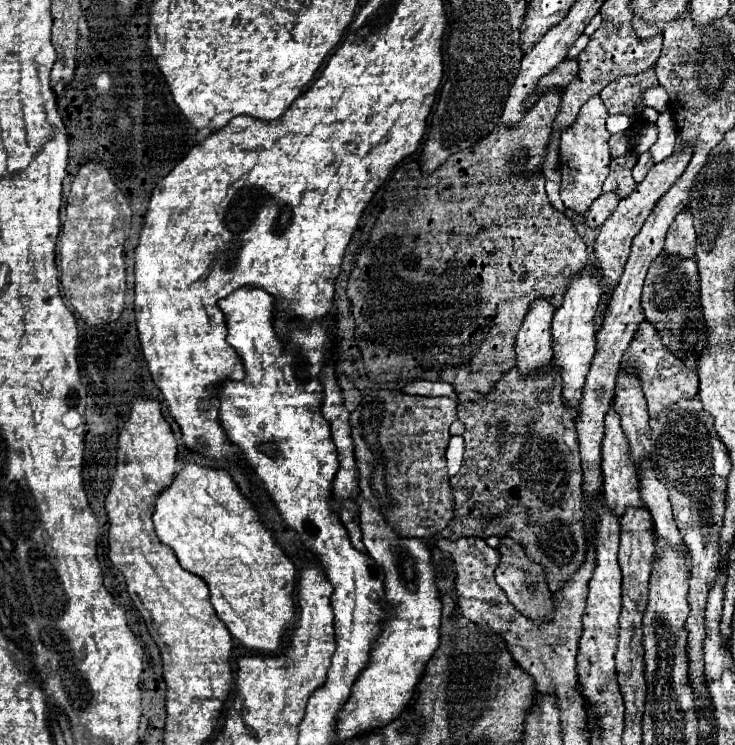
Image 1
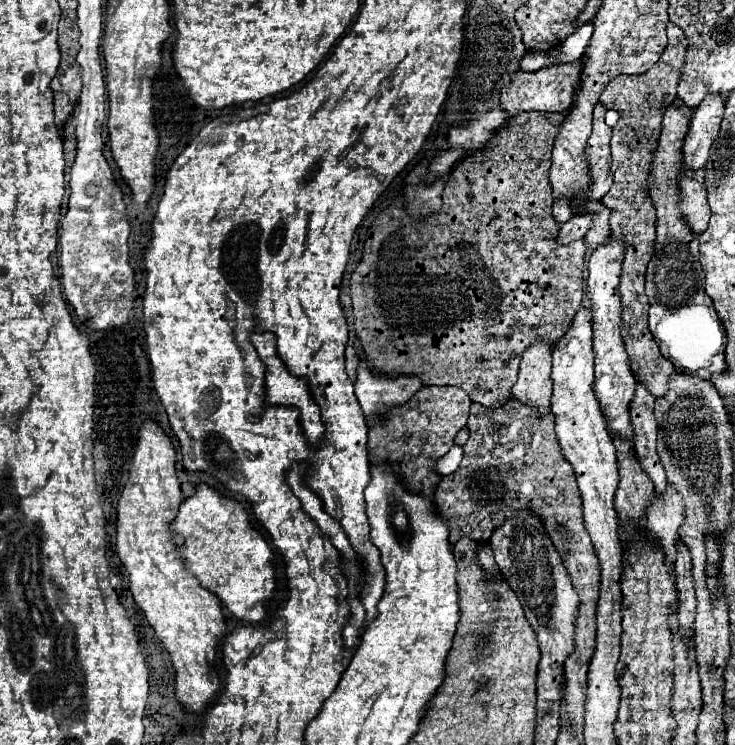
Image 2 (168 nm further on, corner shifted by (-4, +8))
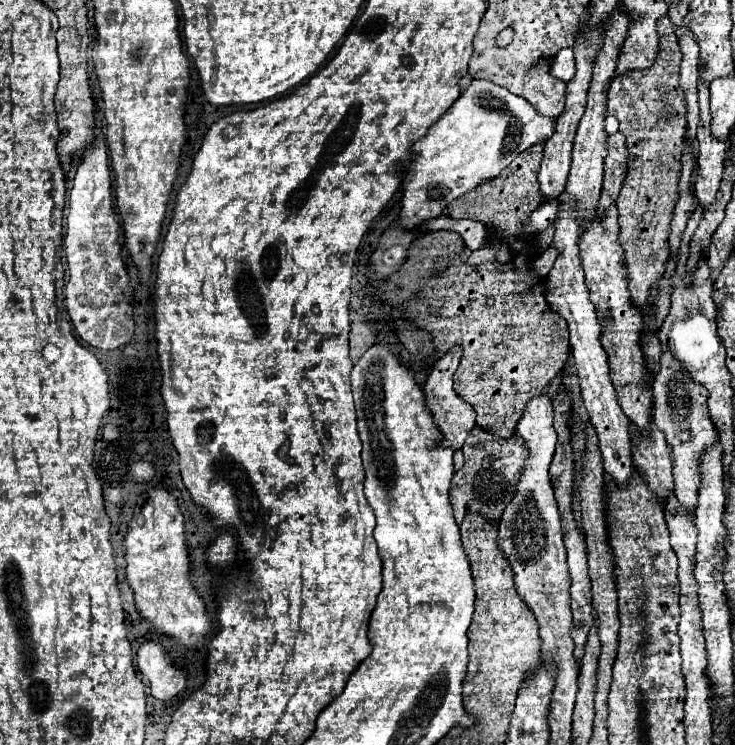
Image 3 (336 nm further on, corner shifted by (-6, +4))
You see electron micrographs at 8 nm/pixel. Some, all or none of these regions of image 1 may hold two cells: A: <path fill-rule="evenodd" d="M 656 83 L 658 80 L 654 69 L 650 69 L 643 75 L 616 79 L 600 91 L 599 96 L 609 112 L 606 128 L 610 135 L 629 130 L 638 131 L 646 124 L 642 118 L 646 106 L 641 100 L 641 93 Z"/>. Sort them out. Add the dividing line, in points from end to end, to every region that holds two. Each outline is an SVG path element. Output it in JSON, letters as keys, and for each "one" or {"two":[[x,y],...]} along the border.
{"A":{"two":[[609,115],[611,113],[627,114],[631,119],[631,129]]}}

